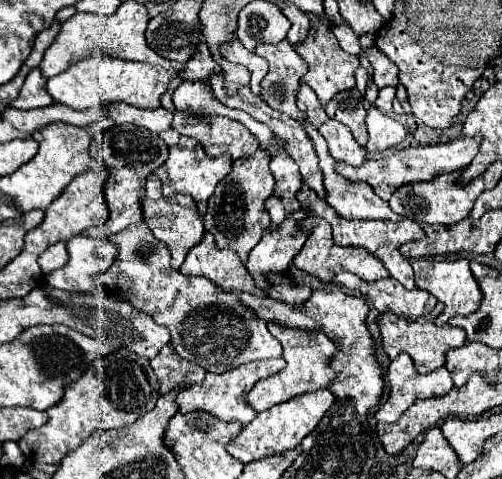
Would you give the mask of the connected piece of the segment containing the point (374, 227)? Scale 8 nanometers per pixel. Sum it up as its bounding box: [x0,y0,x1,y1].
[301,190,425,288]

